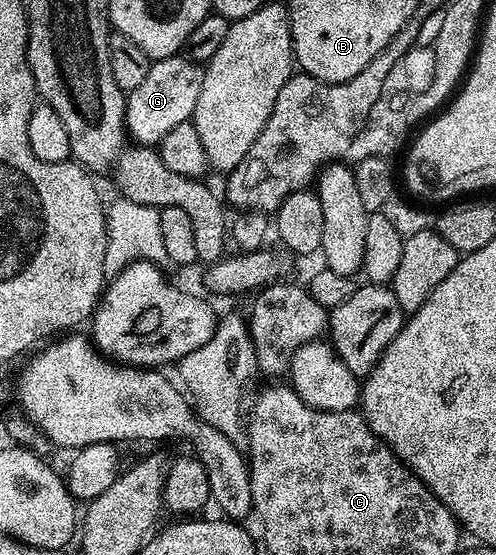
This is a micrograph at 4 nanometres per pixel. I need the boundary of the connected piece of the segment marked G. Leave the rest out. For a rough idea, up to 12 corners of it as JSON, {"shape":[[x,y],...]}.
{"shape":[[184,54],[153,61],[127,93],[125,129],[157,145],[191,121],[204,68]]}

